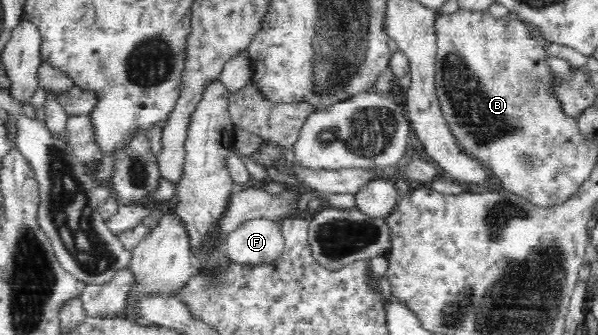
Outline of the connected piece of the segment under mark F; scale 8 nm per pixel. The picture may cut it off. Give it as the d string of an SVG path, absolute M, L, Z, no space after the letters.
M250 219L226 235L226 253L232 263L260 266L279 259L284 249L280 221Z

